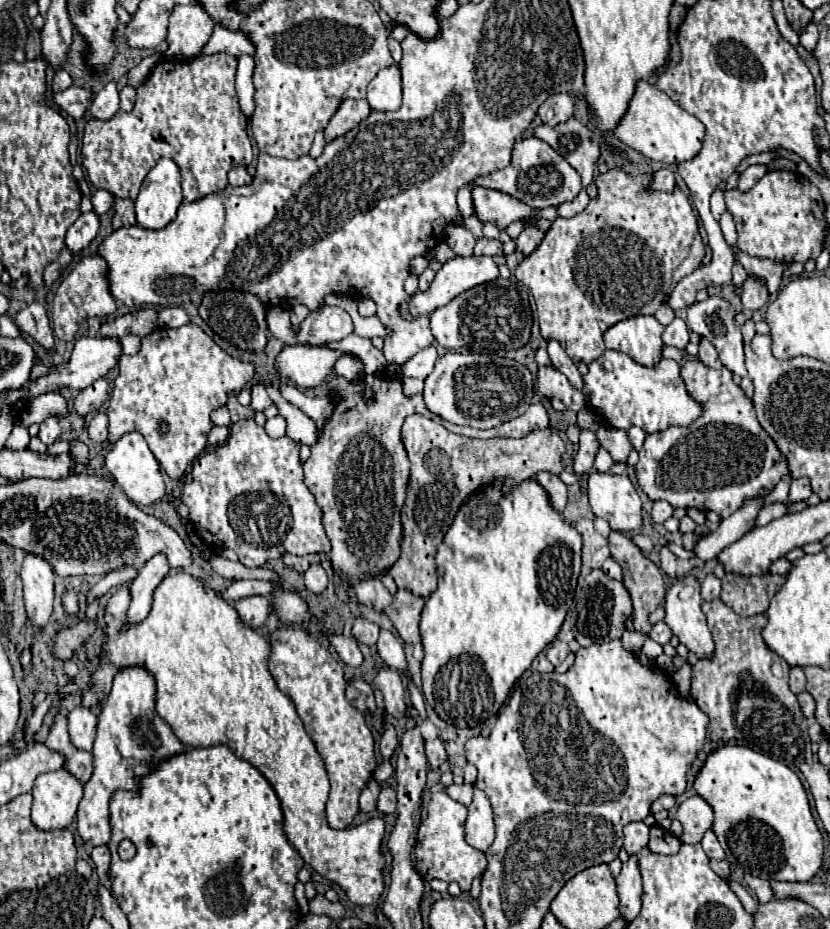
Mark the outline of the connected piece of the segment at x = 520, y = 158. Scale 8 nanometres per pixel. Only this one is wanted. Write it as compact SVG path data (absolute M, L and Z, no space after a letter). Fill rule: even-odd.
M524 138L514 144L512 150L512 162L504 170L490 172L482 178L474 178L474 186L484 186L492 190L500 190L504 194L510 194L524 204L528 204L534 210L542 210L552 204L562 204L566 200L574 200L578 192L582 190L580 174L546 142L538 138Z

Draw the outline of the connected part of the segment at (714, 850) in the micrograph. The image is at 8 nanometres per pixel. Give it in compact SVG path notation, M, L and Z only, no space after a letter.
M706 830L704 838L702 838L702 848L710 860L722 860L724 858L724 850L722 850L722 846L720 846L720 842L712 830Z

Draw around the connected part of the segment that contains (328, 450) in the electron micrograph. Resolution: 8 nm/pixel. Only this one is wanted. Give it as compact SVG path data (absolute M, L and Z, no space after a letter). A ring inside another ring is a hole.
M386 374L364 376L364 382L348 382L342 376L334 376L328 382L328 388L336 390L336 408L322 428L320 440L312 446L310 458L304 462L304 480L322 508L322 522L332 542L328 554L332 568L350 584L376 578L398 560L402 544L400 510L406 500L410 476L410 462L400 438L400 428L408 414L424 414L440 422L446 430L470 438L522 438L530 434L530 430L548 428L548 412L540 402L530 404L526 414L512 422L504 422L490 430L478 430L450 424L432 414L424 406L422 394L412 398L404 396L402 382L398 378L390 380ZM364 388L374 390L372 404L362 400Z

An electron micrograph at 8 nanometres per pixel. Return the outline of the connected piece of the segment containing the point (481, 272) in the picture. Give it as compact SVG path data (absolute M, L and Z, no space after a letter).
M456 256L456 258L448 260L448 262L444 262L444 266L436 272L436 278L434 278L434 282L430 284L430 288L428 288L426 292L422 292L422 290L414 292L414 294L408 298L408 302L404 302L404 304L398 308L398 312L400 312L402 318L406 318L406 320L414 320L414 318L418 318L418 316L428 316L428 314L434 312L436 308L446 306L446 304L448 304L452 298L456 298L458 294L462 294L462 292L466 292L466 290L470 290L470 288L474 288L474 286L478 286L478 284L496 280L496 278L498 278L498 266L494 264L494 260L492 260L490 256L480 256L480 258L474 258L474 256L470 256L470 258L460 258L460 256Z

